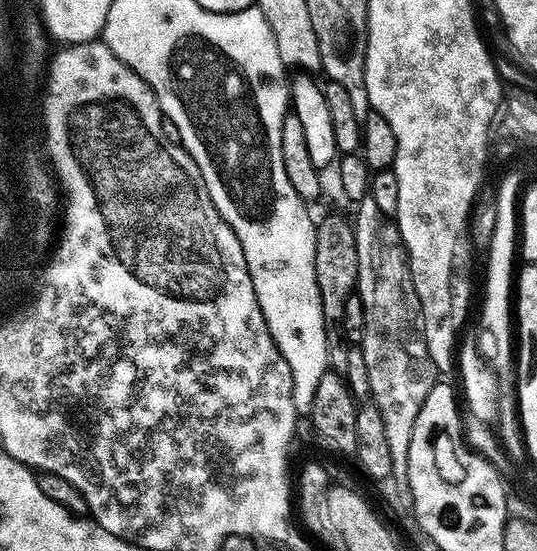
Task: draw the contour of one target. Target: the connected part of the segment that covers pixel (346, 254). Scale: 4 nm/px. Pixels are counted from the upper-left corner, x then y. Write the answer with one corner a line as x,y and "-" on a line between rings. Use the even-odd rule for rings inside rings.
327,213
318,218
315,226
315,254
313,255
313,271
317,275
317,291
321,291
321,315
325,315
325,335
327,336
327,360
334,372
345,371
345,359
348,346
343,335
345,319
345,303
349,303
349,295
356,292
359,283
357,271
357,239
355,227
339,213

